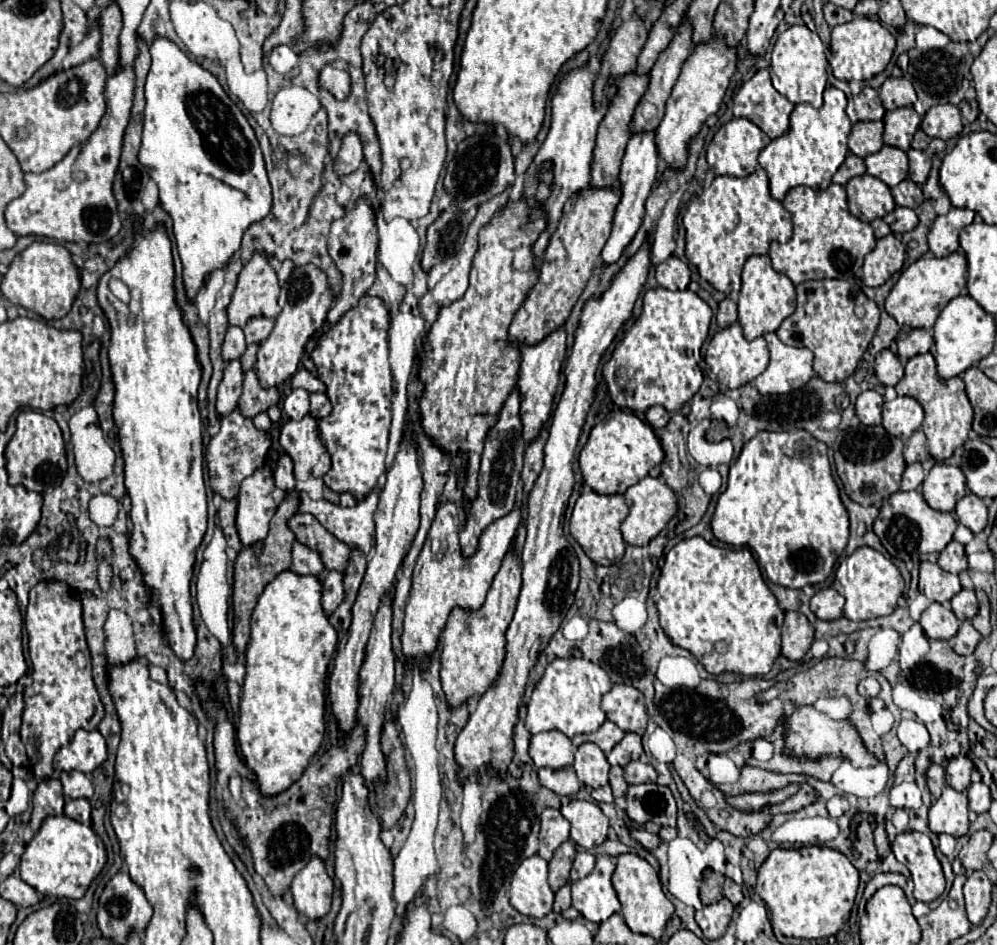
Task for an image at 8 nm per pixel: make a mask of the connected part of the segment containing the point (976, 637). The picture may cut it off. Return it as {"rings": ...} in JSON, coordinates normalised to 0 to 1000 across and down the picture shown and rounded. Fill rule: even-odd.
{"rings":[[[966,657],[960,672],[954,676],[954,685],[962,693],[976,693],[982,678],[984,678],[984,670],[974,661],[974,657]]]}

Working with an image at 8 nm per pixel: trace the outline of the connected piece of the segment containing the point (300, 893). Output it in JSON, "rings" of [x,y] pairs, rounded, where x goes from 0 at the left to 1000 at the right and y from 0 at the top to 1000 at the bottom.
{"rings":[[[314,907],[294,930],[292,945],[298,964],[308,972],[324,970],[332,960],[334,932],[326,922],[326,913]]]}

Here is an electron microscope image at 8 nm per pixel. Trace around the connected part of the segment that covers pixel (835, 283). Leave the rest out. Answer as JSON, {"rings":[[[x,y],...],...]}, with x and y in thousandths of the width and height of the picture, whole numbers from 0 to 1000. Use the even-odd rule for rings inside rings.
{"rings":[[[852,295],[805,297],[799,302],[799,327],[791,333],[779,354],[793,367],[809,367],[817,374],[815,390],[825,403],[848,403],[862,386],[882,344],[882,325],[870,316],[862,299]]]}

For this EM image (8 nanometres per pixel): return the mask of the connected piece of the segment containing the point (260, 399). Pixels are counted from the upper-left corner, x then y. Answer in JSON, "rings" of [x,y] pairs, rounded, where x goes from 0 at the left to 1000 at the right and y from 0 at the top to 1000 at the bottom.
{"rings":[[[250,390],[246,395],[246,403],[244,403],[244,418],[240,422],[240,433],[244,435],[244,439],[248,441],[256,441],[262,435],[268,435],[272,429],[280,426],[280,412],[272,410],[272,412],[264,412],[260,407],[258,395],[256,390]]]}

